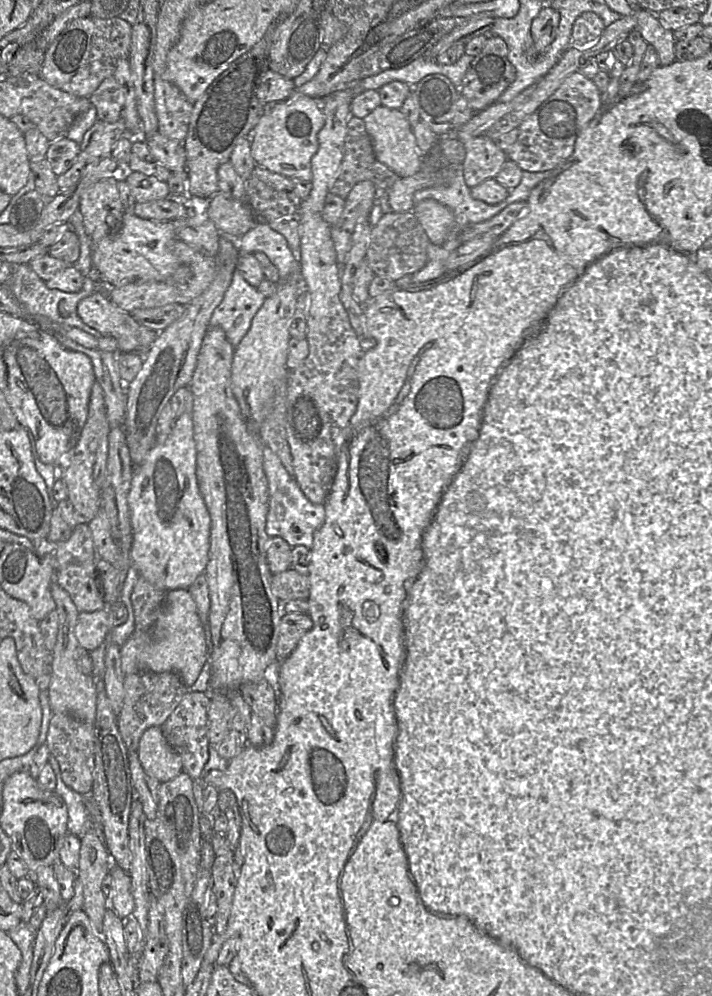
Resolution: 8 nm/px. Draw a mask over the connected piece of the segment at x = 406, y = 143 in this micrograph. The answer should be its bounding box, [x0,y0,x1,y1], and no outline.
[363,106,422,178]

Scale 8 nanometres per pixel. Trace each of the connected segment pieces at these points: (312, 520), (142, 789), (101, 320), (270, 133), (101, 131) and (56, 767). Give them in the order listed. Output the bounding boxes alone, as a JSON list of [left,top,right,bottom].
[[263,446,325,547],[128,751,161,819],[76,291,159,357],[251,96,325,180],[80,119,127,163],[49,755,94,838]]

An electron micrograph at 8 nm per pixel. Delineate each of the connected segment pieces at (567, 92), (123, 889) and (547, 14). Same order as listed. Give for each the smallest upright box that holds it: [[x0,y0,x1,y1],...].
[[506,72,602,172],[108,865,134,919],[527,6,560,58]]

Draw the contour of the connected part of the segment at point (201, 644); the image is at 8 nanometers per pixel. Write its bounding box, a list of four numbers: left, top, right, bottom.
[121,589,208,688]

